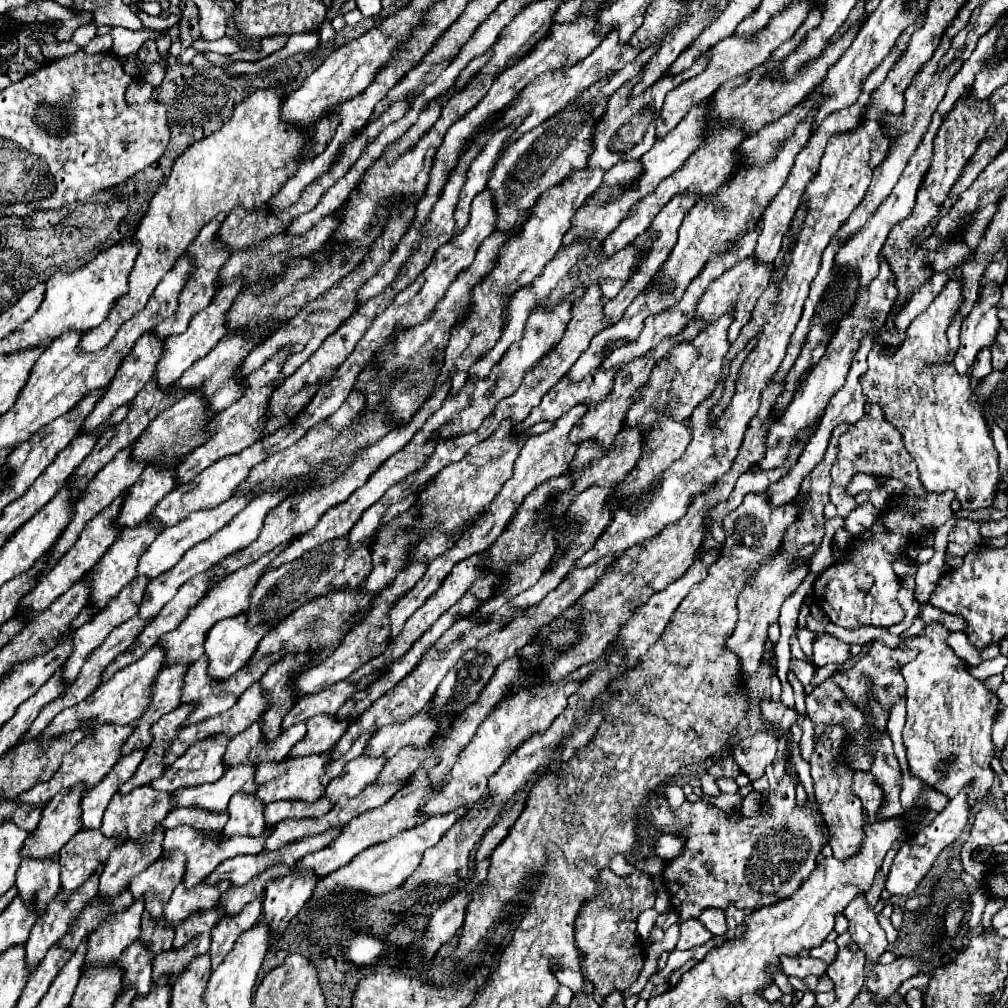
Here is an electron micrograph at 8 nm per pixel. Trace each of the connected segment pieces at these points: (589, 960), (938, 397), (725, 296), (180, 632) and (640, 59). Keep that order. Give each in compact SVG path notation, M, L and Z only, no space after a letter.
M603 868L595 880L603 884L603 892L579 908L579 916L575 918L575 940L583 956L583 974L593 982L593 998L597 1004L603 1004L609 992L623 992L629 988L643 968L643 944L635 934L635 926L637 916L643 910L653 908L655 886L651 876L641 872L621 878L609 868Z
M949 280L943 286L941 294L927 308L927 312L921 312L909 324L905 332L905 340L893 356L889 356L887 350L883 350L879 344L873 346L867 360L869 370L861 378L861 384L867 402L877 404L887 416L887 420L891 420L891 424L899 430L907 452L917 462L919 482L923 484L923 488L927 492L951 490L955 494L955 500L961 504L961 510L979 510L979 508L993 508L993 496L1001 484L1001 474L997 468L997 450L989 436L985 418L981 416L977 404L969 404L969 398L973 396L971 374L959 376L953 364L939 364L939 360L943 360L949 348L945 332L959 308L957 304L961 304L961 282Z
M751 254L743 262L735 264L733 268L729 268L721 278L717 278L707 288L707 292L703 294L703 298L697 304L697 314L695 316L697 318L705 318L709 322L715 322L727 310L733 310L735 312L735 318L733 318L733 324L729 328L729 342L735 342L737 336L739 336L739 332L741 332L741 328L751 320L753 308L755 308L755 300L759 300L759 296L767 288L769 278L771 278L771 270L773 270L773 264L759 264L755 260L755 254Z
M287 544L267 552L267 556L263 556L263 560L257 560L255 564L251 564L251 568L241 568L239 572L231 572L231 576L225 576L219 584L215 584L209 594L189 612L189 616L179 624L177 630L169 632L163 636L161 646L165 648L165 664L173 664L173 662L181 662L181 664L193 664L197 658L203 656L203 640L207 638L207 632L213 628L215 622L225 620L229 616L237 616L241 612L247 610L247 596L251 596L251 588L255 588L255 584L259 582L259 576L263 576L263 568L267 568L267 564L271 564L271 560L285 548Z
M659 40L651 48L643 50L633 62L629 62L621 70L613 72L613 76L591 84L585 92L579 94L579 98L575 98L561 112L551 116L551 120L545 120L543 124L539 124L539 128L533 128L531 132L527 132L523 138L515 140L515 144L511 144L511 148L507 148L503 152L503 156L499 158L491 178L487 182L487 188L495 194L495 206L499 212L497 228L501 232L509 232L513 226L523 224L531 216L531 208L535 206L539 196L547 188L563 182L573 168L579 168L579 170L587 168L587 160L595 146L593 132L595 132L595 126L601 120L601 116L607 112L609 98L629 78L633 78L657 50L659 50Z

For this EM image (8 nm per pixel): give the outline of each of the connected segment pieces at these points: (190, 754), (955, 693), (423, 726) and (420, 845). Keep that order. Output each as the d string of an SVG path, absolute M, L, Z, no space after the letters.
M207 736L207 740L187 748L187 752L165 770L163 778L151 782L151 786L155 790L175 792L185 786L199 786L219 780L227 770L223 764L223 752L229 742L231 736Z
M933 622L919 636L901 640L901 648L919 648L919 656L901 668L907 682L907 722L903 726L903 742L911 776L947 798L953 798L961 788L969 786L967 802L973 810L993 784L991 756L995 746L991 740L991 724L999 710L999 700L995 692L987 690L981 680L965 670L965 662L945 644L949 634L949 630Z
M427 704L419 714L415 714L407 722L401 724L393 722L379 728L363 754L381 756L387 752L387 756L395 756L395 752L399 752L407 744L415 744L417 748L425 746L427 740L431 740L431 736L437 732L435 720L431 720L429 712L431 712L431 704Z
M459 808L459 812L449 812L449 816L427 818L423 824L417 824L415 828L405 830L399 836L389 838L387 842L381 842L381 844L375 844L375 846L363 850L347 866L343 866L343 868L331 872L331 876L319 880L319 884L313 892L313 898L321 898L325 894L333 894L333 892L341 892L341 890L347 890L347 892L357 892L359 890L359 892L367 892L367 894L381 894L381 892L389 892L389 890L401 886L413 874L413 870L419 866L419 862L423 858L423 852L427 848L435 846L441 840L441 836L463 814L465 814L465 808Z

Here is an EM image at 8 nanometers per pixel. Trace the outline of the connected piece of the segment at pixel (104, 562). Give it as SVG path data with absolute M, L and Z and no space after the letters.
M147 518L141 520L139 524L135 524L137 528L123 528L121 536L117 538L117 542L107 550L107 554L95 564L93 570L93 578L91 578L91 604L97 604L99 608L105 608L107 602L111 598L117 596L117 592L123 590L123 586L127 586L135 576L135 568L139 562L139 556L149 548L149 544L155 540L155 536L159 536L159 532L155 532L155 528L151 528L151 524L147 524Z

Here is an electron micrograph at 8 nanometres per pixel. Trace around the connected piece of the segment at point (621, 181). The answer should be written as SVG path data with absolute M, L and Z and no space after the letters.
M623 160L605 172L601 184L607 184L609 188L627 188L627 184L635 184L639 172L643 172L639 160Z

